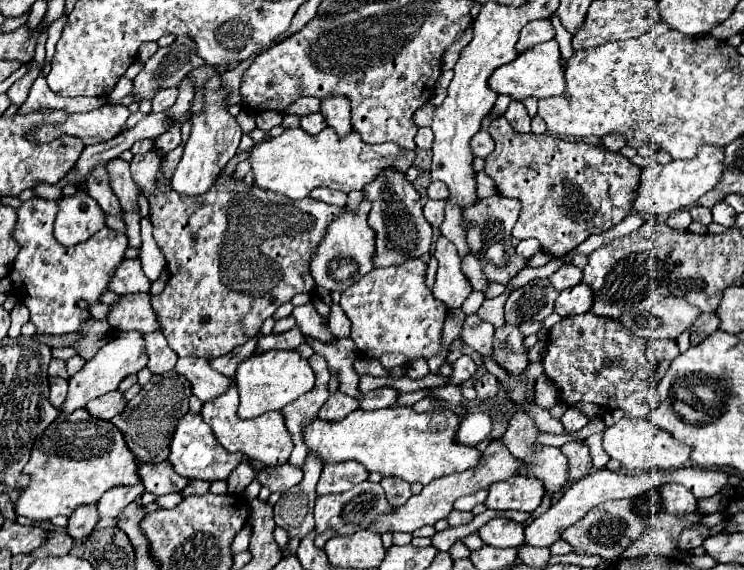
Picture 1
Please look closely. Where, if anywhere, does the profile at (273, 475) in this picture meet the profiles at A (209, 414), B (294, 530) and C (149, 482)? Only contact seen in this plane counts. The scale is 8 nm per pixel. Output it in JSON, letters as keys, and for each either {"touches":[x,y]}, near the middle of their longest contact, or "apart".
{"A":{"touches":[276,465]},"B":{"touches":[294,485]},"C":"apart"}

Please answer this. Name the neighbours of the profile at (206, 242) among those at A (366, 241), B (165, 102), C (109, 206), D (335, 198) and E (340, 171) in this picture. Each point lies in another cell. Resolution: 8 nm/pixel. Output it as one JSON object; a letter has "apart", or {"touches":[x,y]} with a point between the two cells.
{"A":{"touches":[318,246]},"B":"apart","C":"apart","D":{"touches":[326,202]},"E":{"touches":[279,193]}}

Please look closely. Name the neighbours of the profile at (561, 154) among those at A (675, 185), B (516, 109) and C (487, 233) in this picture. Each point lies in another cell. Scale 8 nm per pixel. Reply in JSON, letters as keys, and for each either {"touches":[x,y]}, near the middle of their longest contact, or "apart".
{"A":{"touches":[637,190]},"B":{"touches":[513,127]},"C":{"touches":[519,209]}}

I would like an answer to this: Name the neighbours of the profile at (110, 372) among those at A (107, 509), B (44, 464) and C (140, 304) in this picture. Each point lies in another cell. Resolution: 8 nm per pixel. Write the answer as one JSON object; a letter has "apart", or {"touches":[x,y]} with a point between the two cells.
{"A":"apart","B":{"touches":[72,412]},"C":{"touches":[131,330]}}

